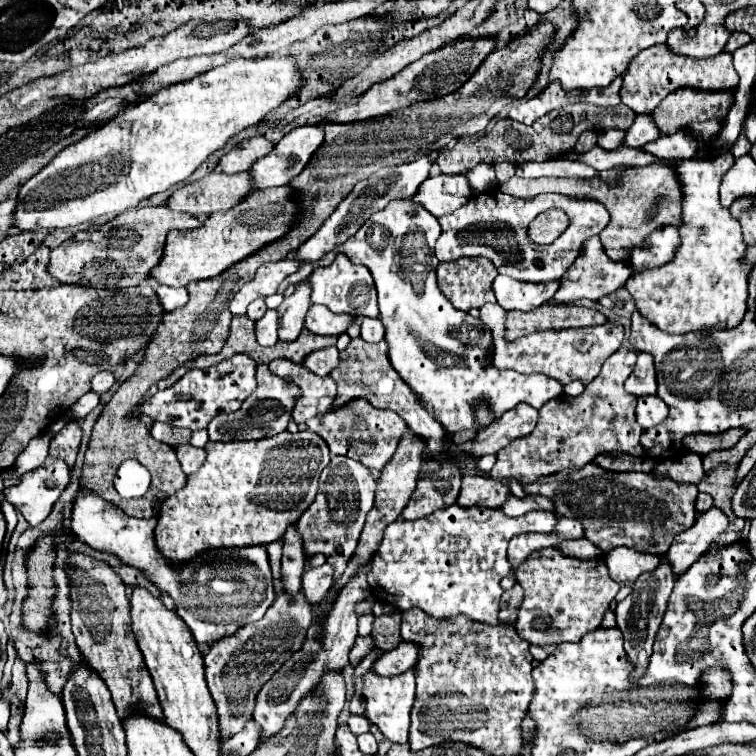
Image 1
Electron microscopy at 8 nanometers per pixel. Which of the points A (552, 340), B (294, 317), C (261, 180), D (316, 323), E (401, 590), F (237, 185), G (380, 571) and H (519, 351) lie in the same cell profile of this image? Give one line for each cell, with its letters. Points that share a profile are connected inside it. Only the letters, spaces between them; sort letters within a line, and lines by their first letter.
A H
B
C
D
E G
F

